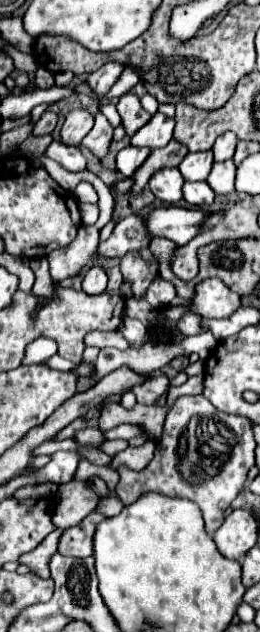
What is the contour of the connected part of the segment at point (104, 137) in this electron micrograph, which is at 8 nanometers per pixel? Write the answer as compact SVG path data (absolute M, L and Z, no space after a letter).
M98 110L96 114L94 114L94 128L84 136L84 140L82 140L82 146L86 146L86 148L90 148L96 156L104 156L106 152L108 152L108 144L110 144L110 140L112 140L112 132L114 132L114 128L110 126L110 122L106 120L106 116Z

